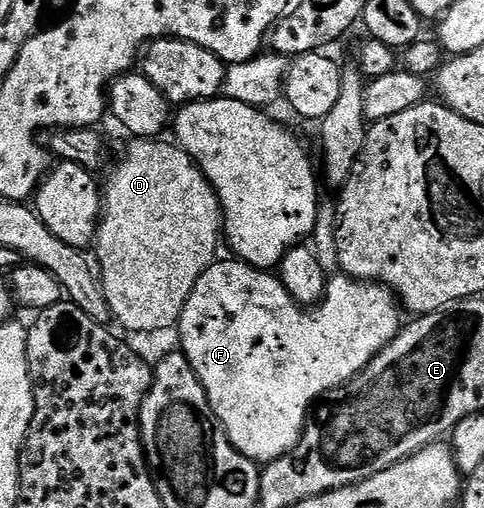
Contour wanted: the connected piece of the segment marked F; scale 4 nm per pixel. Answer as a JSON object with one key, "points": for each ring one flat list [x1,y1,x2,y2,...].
{"points":[[238,258,230,259,220,259,218,262,210,264,205,270,205,274,201,274,197,286,193,286,193,290,185,302,183,313,179,316,177,333,179,332,179,340,183,343,180,344,181,351,189,358,191,368,205,386,209,402,213,406,213,410,217,414,217,418,221,422,229,442,242,456,254,460,256,464,262,466,282,456,289,456,292,450,299,444,299,440,308,427,307,415,310,414,311,407,313,407,313,412,317,402,322,401,328,392,335,388,340,388,343,384,348,384,358,372,365,370,365,366,369,366,369,362,380,350,385,346,389,346,389,342,393,342,393,338,399,333,401,327,401,319,399,320,401,304,395,293,385,284,376,284,365,280,352,280,346,274,336,274,328,279,327,290,323,293,322,300,318,304,304,310,291,297,289,290,283,285,283,281,279,279,278,275,261,268,254,268,253,265,245,264]]}

